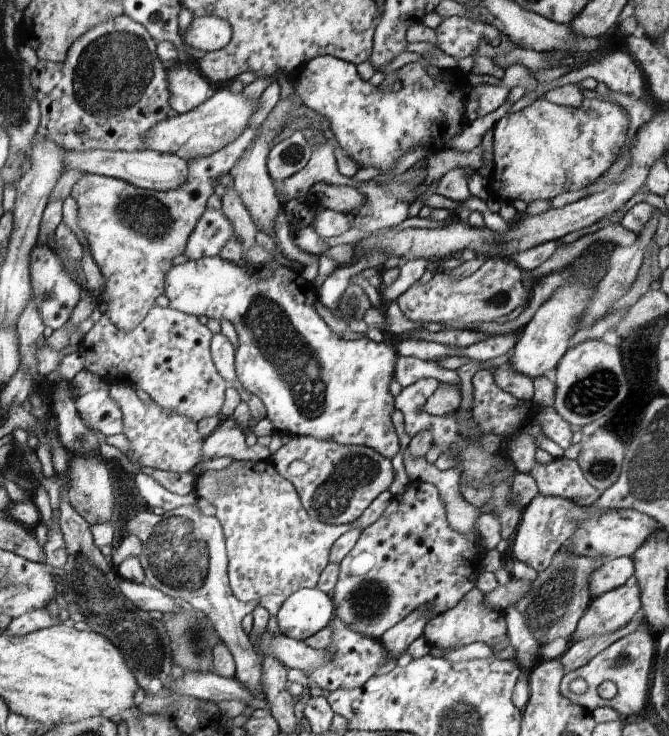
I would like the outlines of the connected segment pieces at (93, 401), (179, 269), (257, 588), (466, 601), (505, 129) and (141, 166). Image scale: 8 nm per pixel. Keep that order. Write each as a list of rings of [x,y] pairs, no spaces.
[[[97,386],[92,392],[76,397],[80,419],[106,437],[124,432],[124,416],[120,406],[110,396],[108,386]]]
[[[221,257],[202,258],[201,260],[191,260],[174,266],[174,269],[166,276],[166,298],[170,301],[169,308],[184,312],[188,315],[207,316],[216,320],[228,320],[232,322],[238,333],[238,349],[236,351],[236,374],[237,379],[242,383],[244,390],[250,392],[251,395],[257,396],[262,400],[266,407],[267,419],[270,419],[274,426],[274,431],[283,433],[284,435],[293,434],[296,436],[312,436],[318,440],[332,440],[342,445],[362,445],[370,446],[378,454],[385,455],[386,458],[394,458],[400,450],[400,442],[398,436],[394,432],[392,426],[392,412],[394,412],[394,398],[390,394],[390,382],[394,378],[394,362],[396,362],[396,352],[388,346],[388,344],[377,344],[367,337],[360,340],[344,340],[342,336],[338,336],[336,332],[332,332],[326,322],[320,318],[314,306],[314,288],[310,286],[310,306],[308,306],[308,282],[300,276],[300,273],[292,272],[290,268],[280,265],[272,272],[270,278],[260,280],[254,274],[248,274],[248,270],[244,270],[242,266],[236,266],[234,262],[226,261]]]
[[[270,458],[255,462],[251,460],[248,460],[247,462],[234,461],[232,464],[226,468],[223,468],[222,470],[207,471],[204,474],[200,474],[196,478],[194,490],[194,494],[200,499],[201,503],[208,502],[208,504],[216,508],[215,518],[222,526],[227,556],[229,559],[229,586],[232,590],[233,596],[236,596],[238,600],[244,603],[254,602],[254,600],[259,600],[259,598],[270,594],[285,593],[292,595],[294,592],[301,589],[314,589],[317,587],[318,582],[322,582],[322,574],[326,574],[326,566],[330,566],[330,550],[333,549],[333,546],[337,543],[338,538],[342,537],[342,534],[345,534],[348,532],[348,530],[352,530],[352,528],[354,528],[354,523],[332,525],[326,524],[326,522],[320,520],[314,520],[314,518],[310,518],[309,512],[305,510],[305,506],[301,502],[301,496],[298,495],[297,488],[277,471],[277,468],[274,467],[274,464],[271,462]]]
[[[478,588],[470,590],[470,593],[458,602],[457,606],[436,615],[424,628],[423,637],[433,647],[443,650],[450,650],[456,646],[470,645],[471,643],[481,641],[486,645],[492,646],[492,651],[495,654],[502,652],[510,642],[506,630],[505,614],[503,611],[492,610],[484,604],[485,594],[480,592]]]
[[[585,98],[581,107],[554,105],[537,99],[528,108],[506,114],[495,124],[494,163],[490,197],[500,204],[516,200],[532,203],[594,185],[612,168],[626,140],[628,114],[622,105]]]
[[[86,150],[86,152],[64,152],[64,162],[68,169],[82,170],[82,172],[103,175],[121,179],[140,189],[154,191],[176,190],[182,186],[187,176],[186,162],[174,154],[159,154],[158,152],[136,151],[136,152],[108,152],[108,150]]]

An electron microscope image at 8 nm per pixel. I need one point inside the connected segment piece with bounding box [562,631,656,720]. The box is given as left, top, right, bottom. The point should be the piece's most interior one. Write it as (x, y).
(627, 662)

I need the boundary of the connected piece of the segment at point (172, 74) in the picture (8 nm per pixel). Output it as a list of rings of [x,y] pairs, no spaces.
[[[184,63],[174,68],[166,67],[170,80],[170,106],[182,114],[190,112],[216,94],[216,87],[205,80],[197,68]]]

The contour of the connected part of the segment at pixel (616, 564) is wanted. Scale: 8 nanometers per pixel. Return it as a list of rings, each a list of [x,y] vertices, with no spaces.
[[[632,557],[605,560],[590,574],[590,592],[594,597],[600,597],[626,584],[632,574],[635,574]]]

